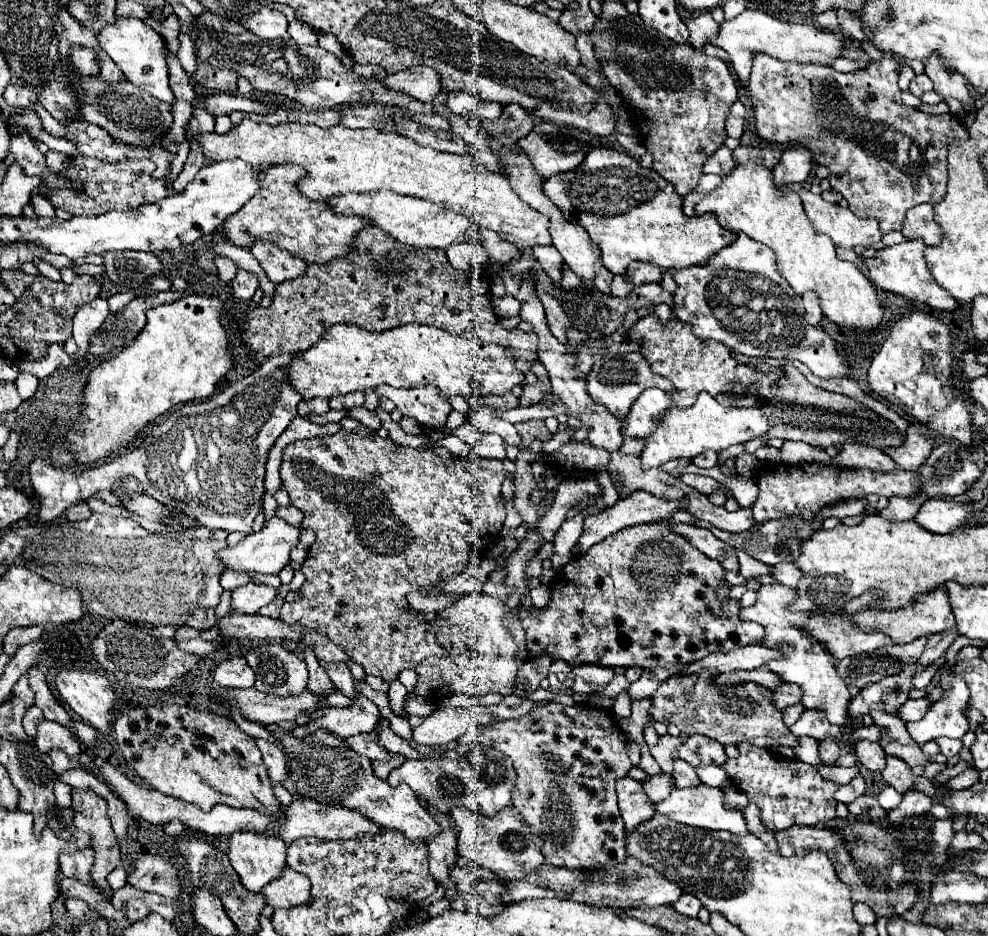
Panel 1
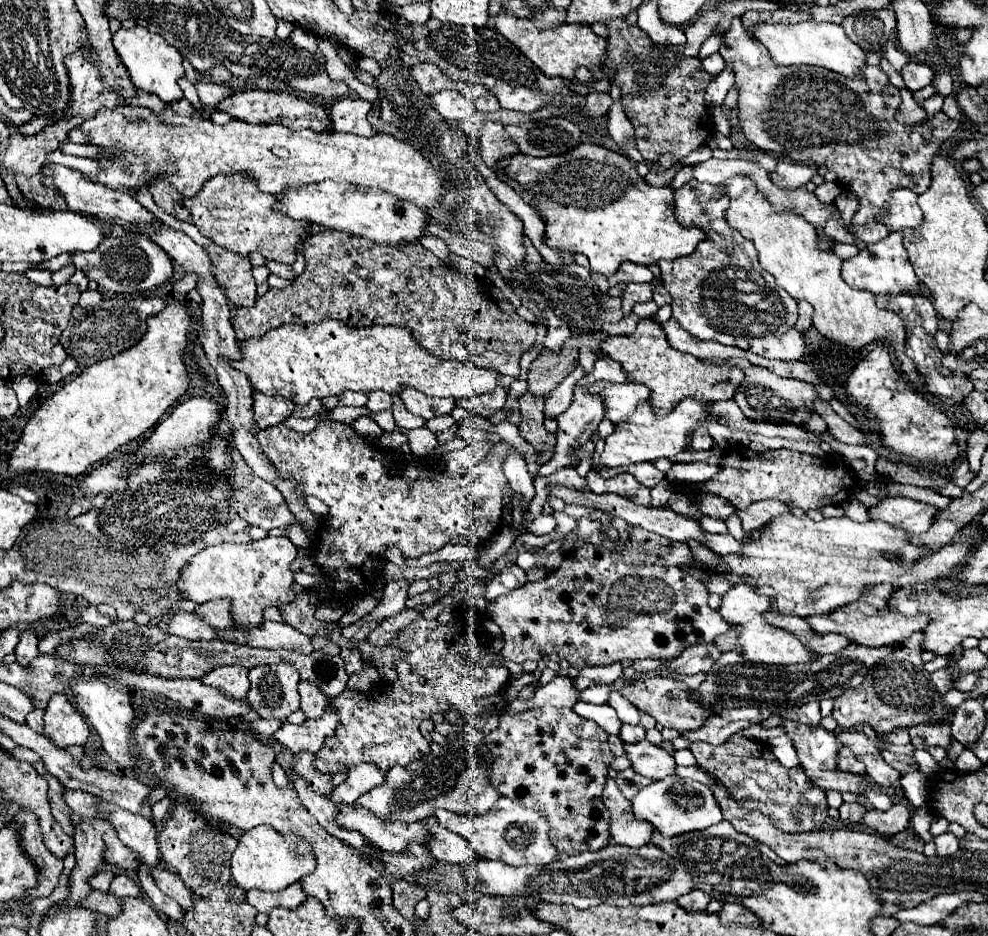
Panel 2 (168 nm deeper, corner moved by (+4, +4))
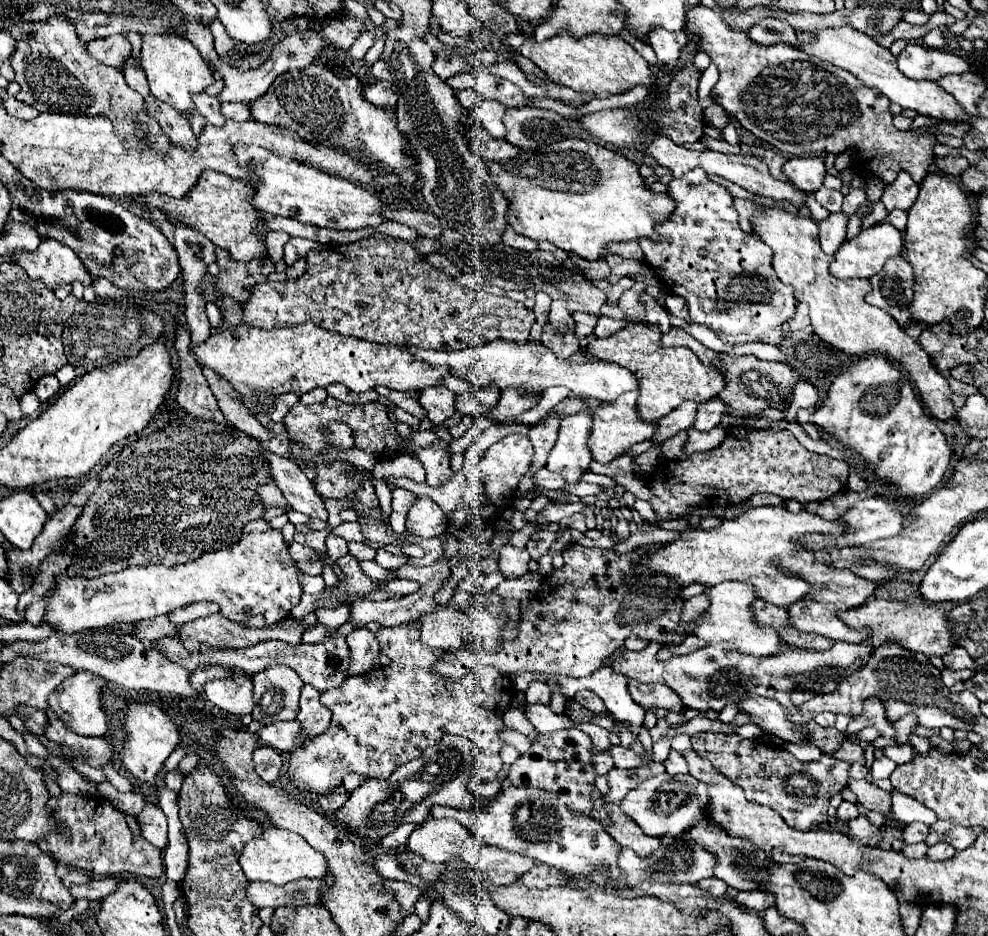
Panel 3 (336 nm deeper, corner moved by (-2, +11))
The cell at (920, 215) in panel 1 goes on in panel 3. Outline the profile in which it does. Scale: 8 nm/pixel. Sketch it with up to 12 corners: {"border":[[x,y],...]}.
{"border":[[907,172],[885,186],[881,202],[887,212],[907,212],[919,186]]}

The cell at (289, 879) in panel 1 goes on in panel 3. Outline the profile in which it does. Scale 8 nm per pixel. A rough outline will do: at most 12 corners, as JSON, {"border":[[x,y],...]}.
{"border":[[301,878],[285,886],[249,882],[257,908],[319,904],[321,880]]}

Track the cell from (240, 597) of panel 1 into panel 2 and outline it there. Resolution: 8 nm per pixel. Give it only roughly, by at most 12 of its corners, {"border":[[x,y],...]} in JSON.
{"border":[[227,599],[209,601],[195,609],[207,625],[233,625]]}

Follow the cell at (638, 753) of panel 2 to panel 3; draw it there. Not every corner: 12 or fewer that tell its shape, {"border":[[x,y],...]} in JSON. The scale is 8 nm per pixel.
{"border":[[611,746],[617,768],[639,768],[643,754],[625,746]]}

